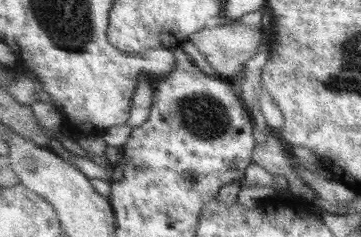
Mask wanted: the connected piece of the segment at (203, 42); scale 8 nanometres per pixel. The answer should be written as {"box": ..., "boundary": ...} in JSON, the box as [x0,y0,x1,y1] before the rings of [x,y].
{"box":[187,21,265,79],"boundary":[[[231,21],[216,27],[198,30],[187,40],[193,42],[206,58],[207,70],[226,78],[235,79],[236,75],[244,68],[247,60],[251,60],[259,52],[263,38],[265,38],[265,32],[261,27],[252,27],[238,21]]]}

